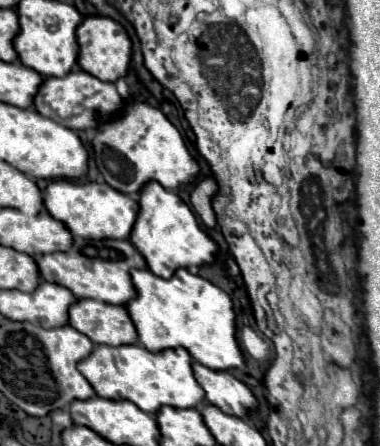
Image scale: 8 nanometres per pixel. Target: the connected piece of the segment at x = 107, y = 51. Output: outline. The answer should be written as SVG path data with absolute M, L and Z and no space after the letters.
M89 16L77 28L77 42L79 42L79 66L93 74L103 82L115 82L127 76L127 68L131 62L131 40L125 28L107 16Z

